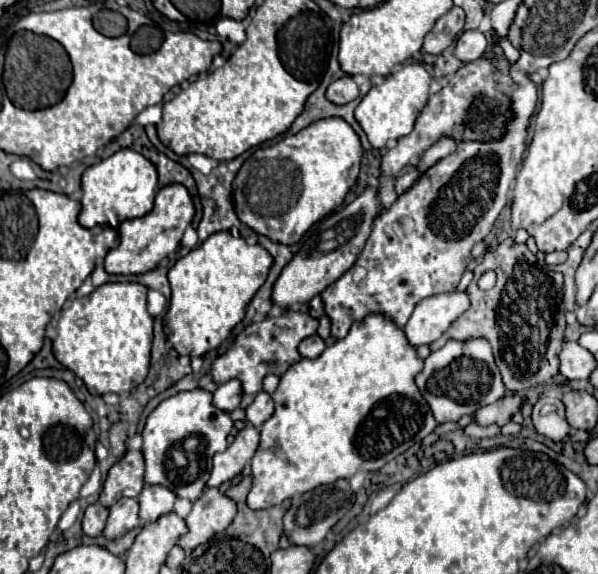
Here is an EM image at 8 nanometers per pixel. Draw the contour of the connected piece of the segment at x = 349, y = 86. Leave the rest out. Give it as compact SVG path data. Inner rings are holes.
M344 76L344 78L336 80L336 82L332 82L332 84L328 86L328 90L326 90L326 98L328 98L332 104L338 104L338 106L356 100L358 94L360 94L360 92L358 92L358 86L356 86L356 82L354 82L350 76Z

